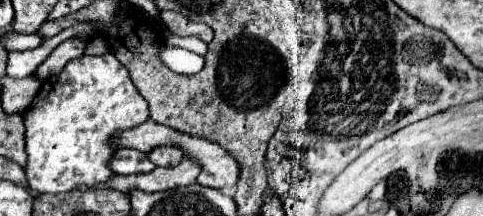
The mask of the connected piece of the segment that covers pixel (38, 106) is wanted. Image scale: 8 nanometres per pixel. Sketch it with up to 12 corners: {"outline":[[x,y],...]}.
{"outline":[[105,53],[69,61],[23,113],[39,193],[97,185],[149,119]]}

